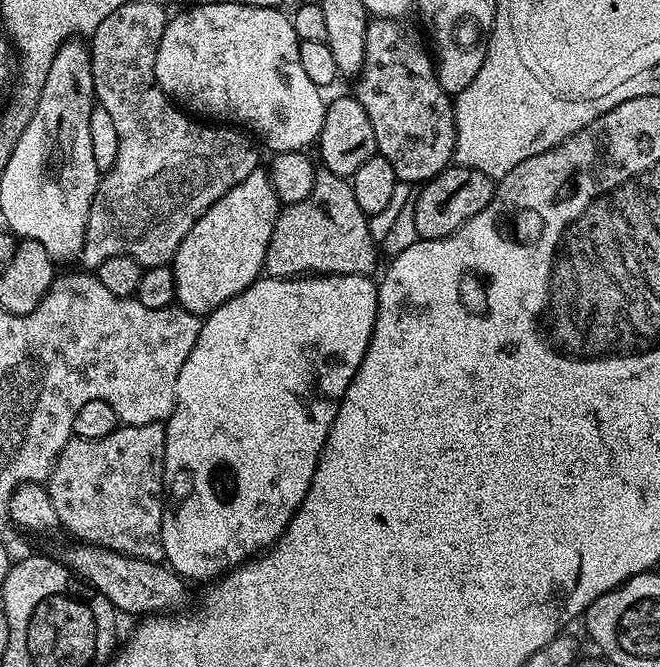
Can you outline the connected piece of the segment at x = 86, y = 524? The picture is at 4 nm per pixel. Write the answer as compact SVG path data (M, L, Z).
M130 424L117 426L113 432L106 434L106 438L94 438L93 440L71 439L66 442L55 460L52 462L52 473L46 481L46 487L50 494L50 502L54 502L54 510L60 519L59 527L73 532L77 541L95 544L102 548L109 548L111 552L117 552L123 556L133 556L139 560L159 561L164 554L164 547L160 541L162 534L162 518L164 517L164 430L165 425L159 424Z

